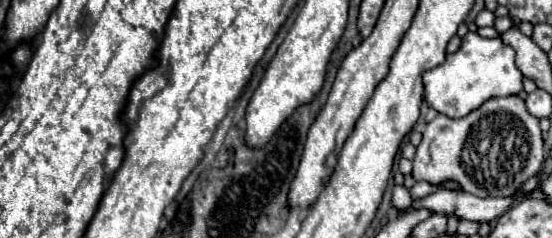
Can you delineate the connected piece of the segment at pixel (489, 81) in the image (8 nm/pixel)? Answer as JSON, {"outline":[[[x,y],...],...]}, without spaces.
{"outline":[[[467,32],[463,36],[461,48],[447,56],[447,60],[423,74],[425,102],[429,108],[445,114],[449,118],[463,118],[469,112],[477,110],[483,102],[497,96],[511,96],[523,90],[523,74],[515,66],[515,50],[503,46],[499,38],[481,38],[477,32]]]}

